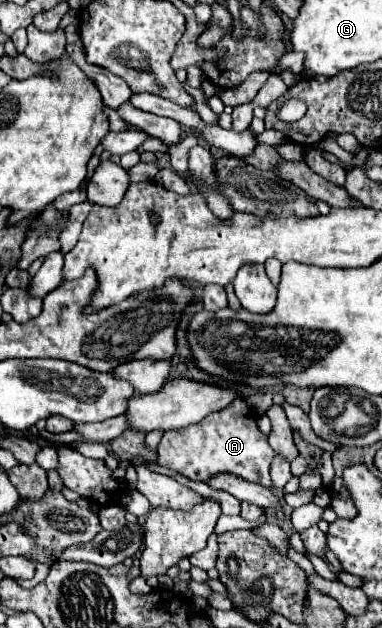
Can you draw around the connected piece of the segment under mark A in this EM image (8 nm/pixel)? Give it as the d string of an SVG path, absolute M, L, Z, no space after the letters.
M237 398L225 410L209 414L195 426L185 426L183 430L167 430L157 448L159 466L171 468L189 480L207 482L219 472L231 472L265 488L273 488L269 478L269 464L273 454L275 452L271 450L267 436L257 428L255 416L243 398Z

